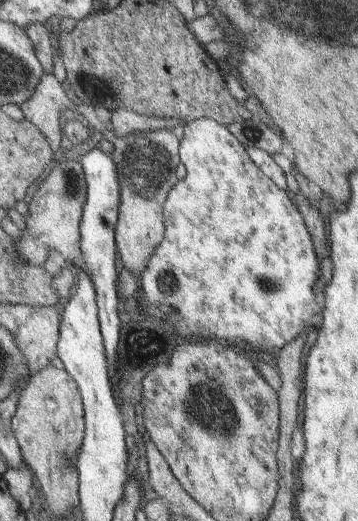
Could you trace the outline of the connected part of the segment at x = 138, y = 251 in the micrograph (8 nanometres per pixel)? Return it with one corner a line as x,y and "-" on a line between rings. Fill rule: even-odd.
154,129
154,131
140,131
126,136
115,136
112,143
116,145
112,157
118,165
118,177
120,177
120,185
123,188
115,234
117,250
126,269
130,269
136,277
140,278
148,267
150,257
156,253
158,245
164,241
166,235
165,204
171,190
179,184
176,167
181,163
180,140
178,141
178,137
172,133
171,129

